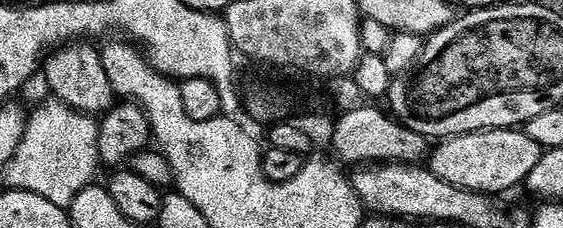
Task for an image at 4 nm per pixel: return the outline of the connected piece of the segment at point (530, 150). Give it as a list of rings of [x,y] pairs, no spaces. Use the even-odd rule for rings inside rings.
[[[520,128],[479,130],[443,139],[437,146],[440,147],[437,150],[435,147],[430,154],[430,169],[434,176],[446,180],[446,184],[454,188],[493,196],[507,195],[507,190],[515,186],[523,187],[542,153],[542,147],[530,140],[530,136],[526,136]]]

